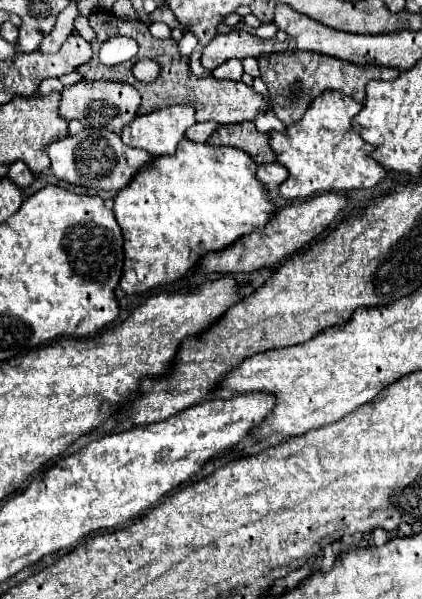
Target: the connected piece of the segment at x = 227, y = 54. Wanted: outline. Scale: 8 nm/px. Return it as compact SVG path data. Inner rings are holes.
M233 30L229 34L217 34L205 48L201 56L201 64L205 70L213 70L221 66L223 62L237 58L243 60L247 56L261 56L267 52L279 52L283 50L283 44L275 38L263 40L255 34L249 34L247 30Z

